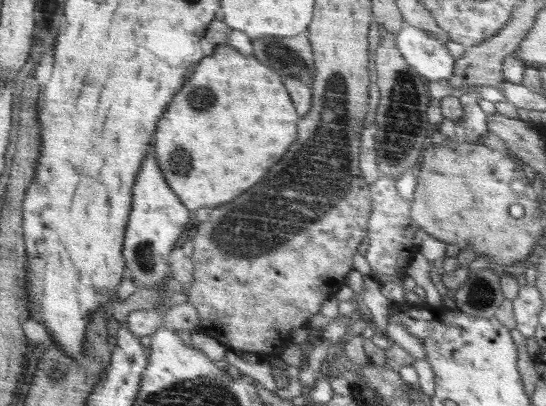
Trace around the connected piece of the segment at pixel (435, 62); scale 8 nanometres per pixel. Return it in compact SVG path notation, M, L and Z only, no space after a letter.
M404 24L396 38L401 54L428 81L440 81L453 76L455 60L446 44L434 34Z

